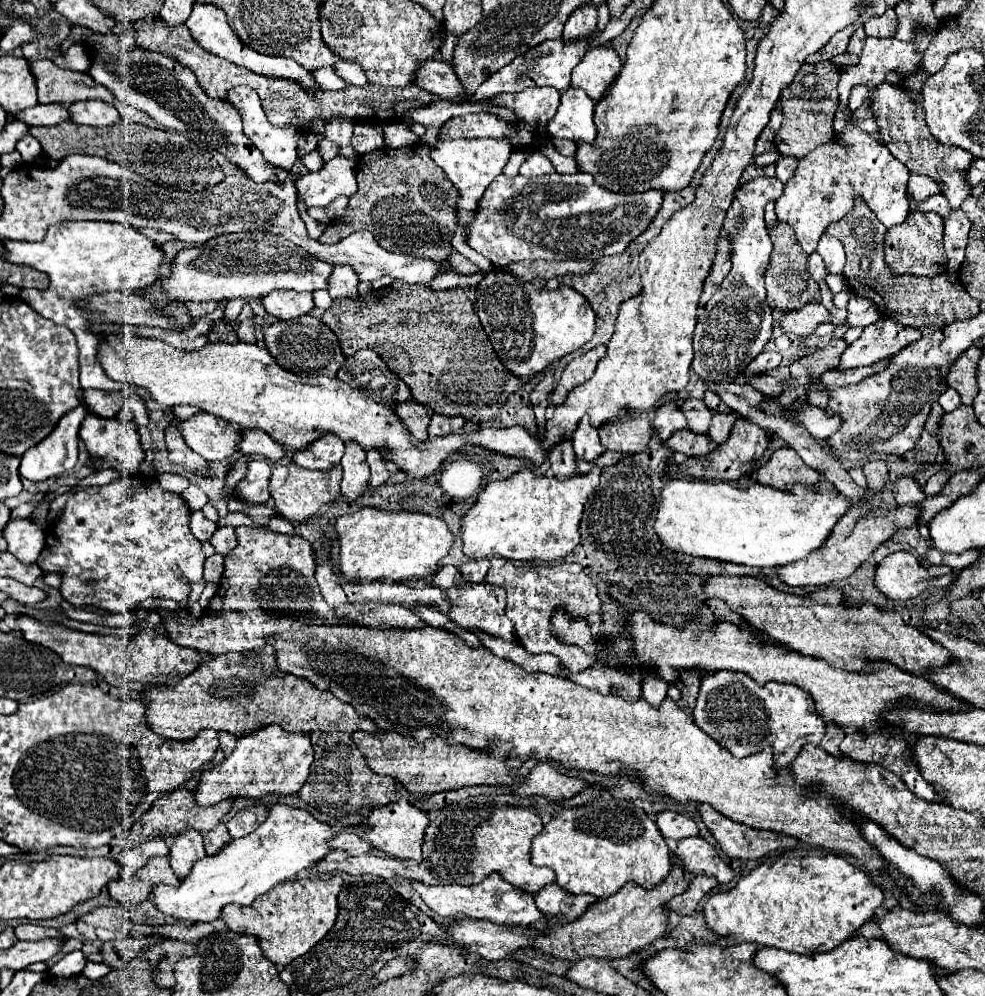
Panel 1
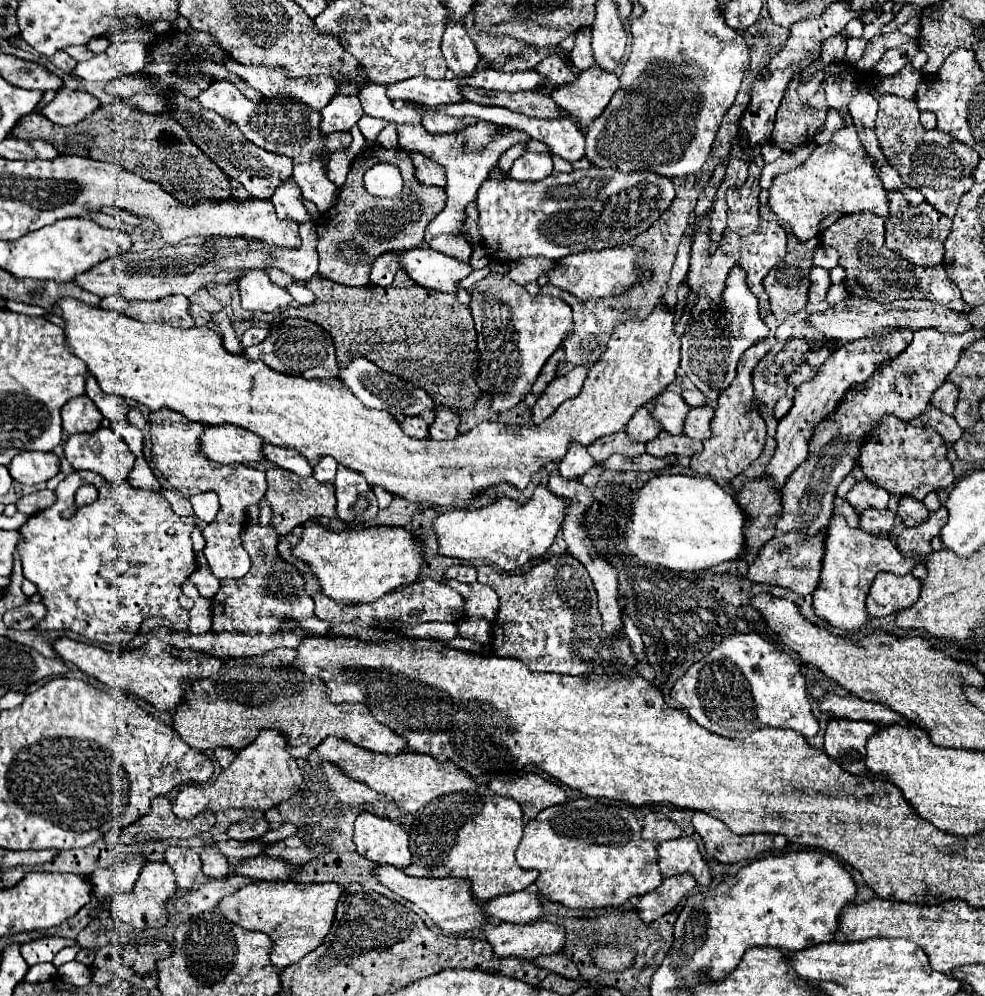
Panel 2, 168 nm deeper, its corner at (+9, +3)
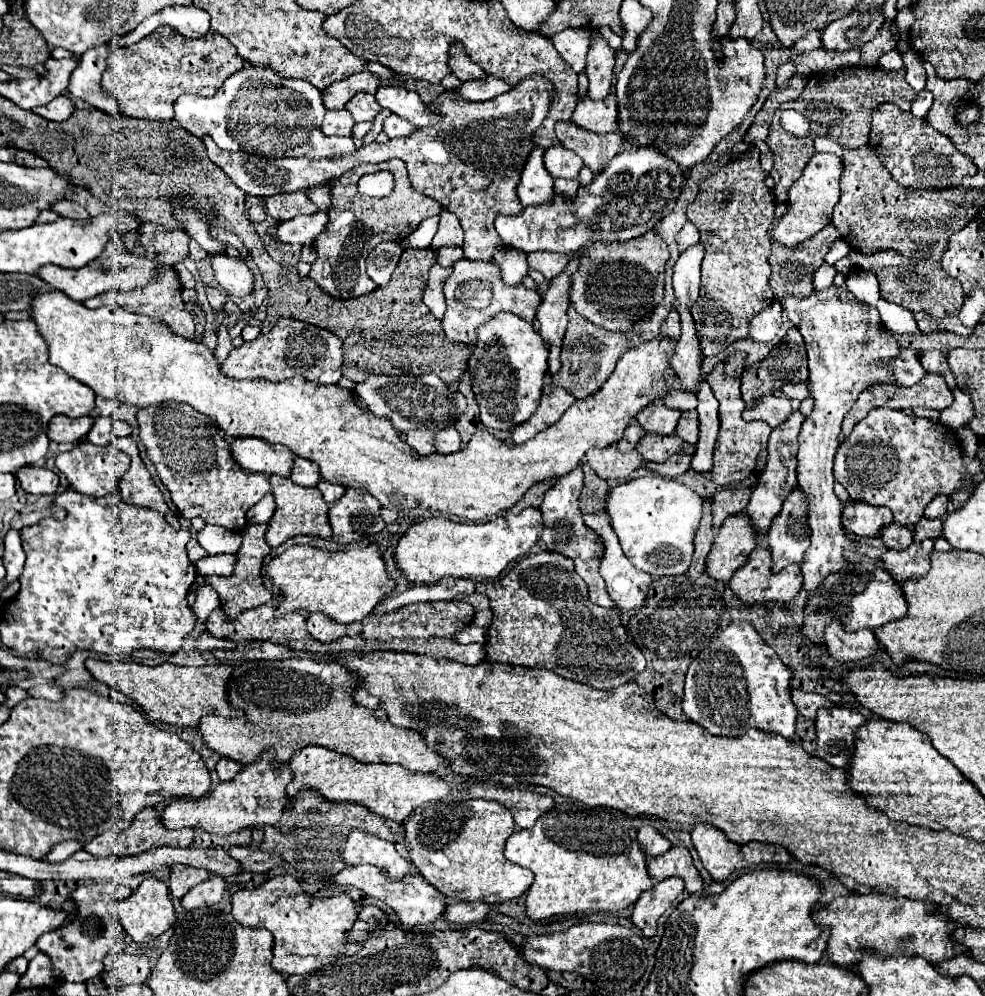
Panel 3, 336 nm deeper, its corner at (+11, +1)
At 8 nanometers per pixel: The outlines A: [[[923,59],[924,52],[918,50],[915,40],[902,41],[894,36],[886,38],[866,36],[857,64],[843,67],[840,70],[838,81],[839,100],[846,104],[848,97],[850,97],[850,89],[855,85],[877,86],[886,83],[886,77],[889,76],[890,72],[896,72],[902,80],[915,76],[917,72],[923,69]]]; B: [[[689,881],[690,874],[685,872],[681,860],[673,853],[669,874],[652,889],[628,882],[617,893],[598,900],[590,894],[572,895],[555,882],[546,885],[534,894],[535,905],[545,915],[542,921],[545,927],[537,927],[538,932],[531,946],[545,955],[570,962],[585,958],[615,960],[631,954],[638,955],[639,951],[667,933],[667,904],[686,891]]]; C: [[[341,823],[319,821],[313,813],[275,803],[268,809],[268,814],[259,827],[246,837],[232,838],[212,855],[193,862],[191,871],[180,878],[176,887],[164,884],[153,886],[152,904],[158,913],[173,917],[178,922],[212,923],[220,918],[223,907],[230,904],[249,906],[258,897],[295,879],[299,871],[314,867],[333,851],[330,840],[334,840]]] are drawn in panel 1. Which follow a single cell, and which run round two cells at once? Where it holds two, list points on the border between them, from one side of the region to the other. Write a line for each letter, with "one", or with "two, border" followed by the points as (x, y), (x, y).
A: one
B: two, border (598, 900), (591, 902), (582, 913), (571, 920), (553, 917), (545, 918)
C: one

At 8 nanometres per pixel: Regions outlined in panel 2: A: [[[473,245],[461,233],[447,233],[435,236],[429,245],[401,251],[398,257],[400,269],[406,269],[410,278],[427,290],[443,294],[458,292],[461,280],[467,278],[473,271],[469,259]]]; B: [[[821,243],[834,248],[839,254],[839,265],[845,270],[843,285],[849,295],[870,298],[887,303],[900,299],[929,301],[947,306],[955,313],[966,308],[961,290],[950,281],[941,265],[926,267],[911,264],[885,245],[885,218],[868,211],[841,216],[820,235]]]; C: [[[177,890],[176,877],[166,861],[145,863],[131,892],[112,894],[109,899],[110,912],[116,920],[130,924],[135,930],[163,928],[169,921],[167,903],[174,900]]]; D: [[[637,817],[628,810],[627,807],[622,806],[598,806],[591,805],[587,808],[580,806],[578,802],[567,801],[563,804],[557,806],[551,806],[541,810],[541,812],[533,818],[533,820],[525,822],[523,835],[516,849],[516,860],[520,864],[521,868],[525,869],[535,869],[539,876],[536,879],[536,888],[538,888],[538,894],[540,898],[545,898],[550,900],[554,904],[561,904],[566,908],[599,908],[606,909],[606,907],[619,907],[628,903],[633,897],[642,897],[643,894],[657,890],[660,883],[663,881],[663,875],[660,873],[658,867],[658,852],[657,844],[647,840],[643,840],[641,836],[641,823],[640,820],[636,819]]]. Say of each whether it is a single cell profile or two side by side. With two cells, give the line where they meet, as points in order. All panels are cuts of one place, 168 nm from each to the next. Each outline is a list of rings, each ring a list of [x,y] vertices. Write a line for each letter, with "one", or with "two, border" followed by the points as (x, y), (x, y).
A: two, border (428, 245), (448, 255), (468, 263)
B: one
C: one
D: one

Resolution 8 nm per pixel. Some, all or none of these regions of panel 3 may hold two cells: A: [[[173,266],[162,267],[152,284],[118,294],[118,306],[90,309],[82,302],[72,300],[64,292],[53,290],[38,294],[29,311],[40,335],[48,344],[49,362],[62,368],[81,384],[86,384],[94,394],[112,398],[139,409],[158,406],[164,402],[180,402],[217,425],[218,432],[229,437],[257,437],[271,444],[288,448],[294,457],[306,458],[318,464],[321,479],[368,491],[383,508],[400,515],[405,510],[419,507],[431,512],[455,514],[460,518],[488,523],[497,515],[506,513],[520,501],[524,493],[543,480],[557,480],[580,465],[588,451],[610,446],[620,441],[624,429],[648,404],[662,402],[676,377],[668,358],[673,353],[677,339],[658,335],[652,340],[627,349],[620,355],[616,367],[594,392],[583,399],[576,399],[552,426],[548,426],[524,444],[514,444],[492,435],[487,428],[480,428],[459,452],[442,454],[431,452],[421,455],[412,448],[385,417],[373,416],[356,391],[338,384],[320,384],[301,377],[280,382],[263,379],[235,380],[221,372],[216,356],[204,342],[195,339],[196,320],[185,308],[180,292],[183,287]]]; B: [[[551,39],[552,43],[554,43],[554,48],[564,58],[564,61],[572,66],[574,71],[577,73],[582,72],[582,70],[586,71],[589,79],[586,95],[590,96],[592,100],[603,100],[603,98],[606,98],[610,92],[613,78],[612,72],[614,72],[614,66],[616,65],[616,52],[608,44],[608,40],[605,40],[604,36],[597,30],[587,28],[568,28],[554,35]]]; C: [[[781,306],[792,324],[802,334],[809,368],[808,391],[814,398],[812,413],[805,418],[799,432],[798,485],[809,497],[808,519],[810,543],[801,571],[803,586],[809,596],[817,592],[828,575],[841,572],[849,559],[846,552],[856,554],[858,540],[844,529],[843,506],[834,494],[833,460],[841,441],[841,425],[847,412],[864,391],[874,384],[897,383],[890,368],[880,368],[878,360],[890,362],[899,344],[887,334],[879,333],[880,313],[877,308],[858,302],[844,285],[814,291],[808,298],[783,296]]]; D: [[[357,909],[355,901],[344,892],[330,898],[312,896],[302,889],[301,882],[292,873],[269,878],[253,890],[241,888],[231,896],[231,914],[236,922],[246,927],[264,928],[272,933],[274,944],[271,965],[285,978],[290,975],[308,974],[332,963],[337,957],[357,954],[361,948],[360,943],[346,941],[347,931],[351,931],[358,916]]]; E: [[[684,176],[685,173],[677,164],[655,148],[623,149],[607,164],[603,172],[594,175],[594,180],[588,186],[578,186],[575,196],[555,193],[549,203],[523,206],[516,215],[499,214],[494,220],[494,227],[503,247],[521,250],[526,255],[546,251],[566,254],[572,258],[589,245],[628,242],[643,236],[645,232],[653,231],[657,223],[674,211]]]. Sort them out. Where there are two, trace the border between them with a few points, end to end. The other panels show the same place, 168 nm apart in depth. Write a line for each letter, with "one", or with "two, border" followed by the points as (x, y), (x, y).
A: two, border (122, 308), (127, 311), (150, 315), (183, 337), (194, 339)
B: two, border (592, 30), (585, 55), (585, 69)
C: one
D: one
E: one

